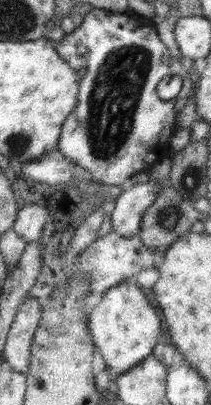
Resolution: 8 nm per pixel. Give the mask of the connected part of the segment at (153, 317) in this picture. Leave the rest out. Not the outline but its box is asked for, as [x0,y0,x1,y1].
[88,280,161,376]

